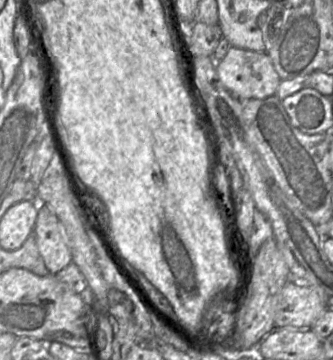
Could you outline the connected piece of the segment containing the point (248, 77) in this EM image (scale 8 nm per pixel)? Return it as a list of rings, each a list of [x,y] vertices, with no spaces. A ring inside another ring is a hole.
[[[231,46],[224,58],[216,62],[216,73],[224,87],[239,100],[264,99],[275,95],[280,77],[266,52]]]

